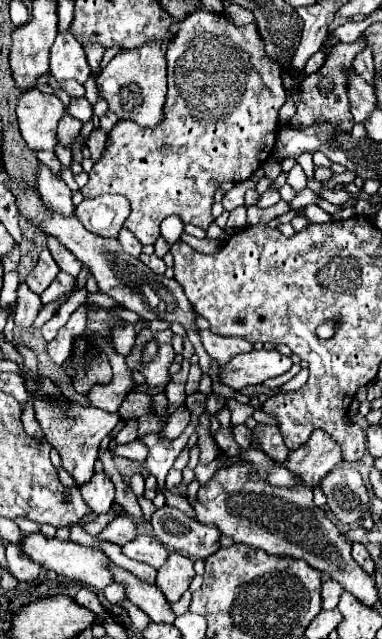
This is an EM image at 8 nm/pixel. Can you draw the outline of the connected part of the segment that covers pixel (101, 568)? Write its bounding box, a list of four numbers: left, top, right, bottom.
[22,533,112,589]

